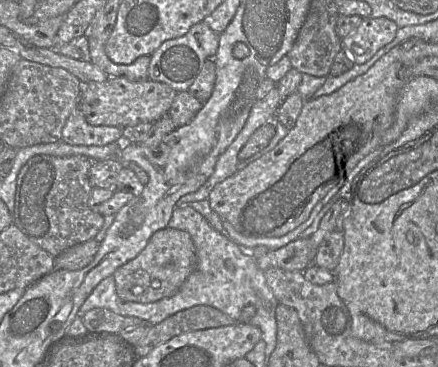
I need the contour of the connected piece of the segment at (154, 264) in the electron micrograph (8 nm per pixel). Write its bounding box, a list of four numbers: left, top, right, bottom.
[113,227,196,303]

